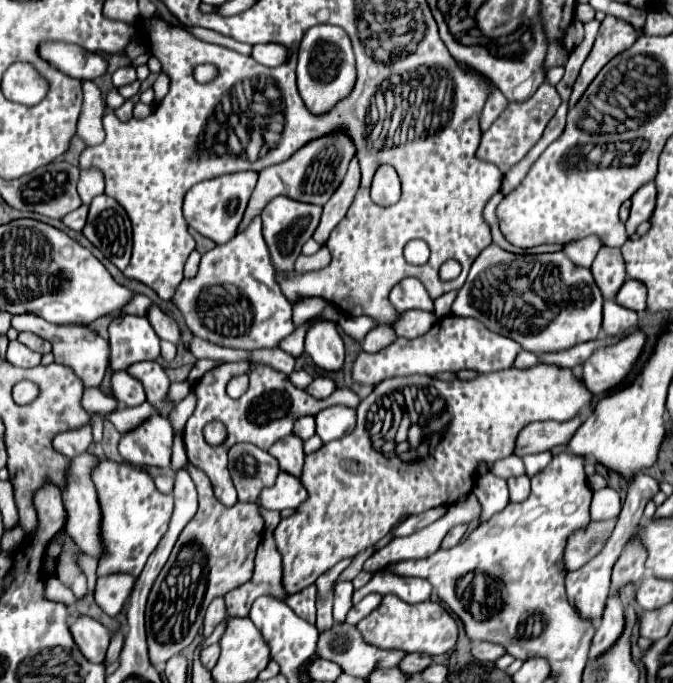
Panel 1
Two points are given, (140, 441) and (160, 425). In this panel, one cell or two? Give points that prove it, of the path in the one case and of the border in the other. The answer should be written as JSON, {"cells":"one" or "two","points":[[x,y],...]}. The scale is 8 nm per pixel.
{"cells":"one","points":[[150,436]]}

